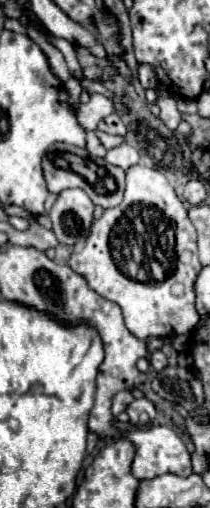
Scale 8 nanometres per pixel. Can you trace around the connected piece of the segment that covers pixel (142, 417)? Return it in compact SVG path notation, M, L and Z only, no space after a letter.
M140 398L140 400L134 400L128 404L126 408L126 414L130 416L130 422L132 424L148 424L154 420L156 416L156 410L154 410L154 404L146 398Z

